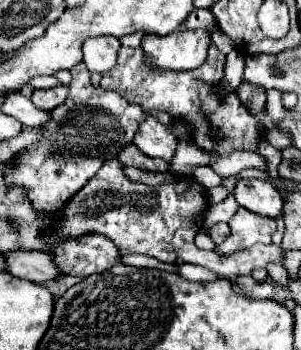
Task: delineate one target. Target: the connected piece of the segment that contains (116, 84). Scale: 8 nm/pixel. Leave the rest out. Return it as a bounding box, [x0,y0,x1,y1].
[101,44,263,156]

